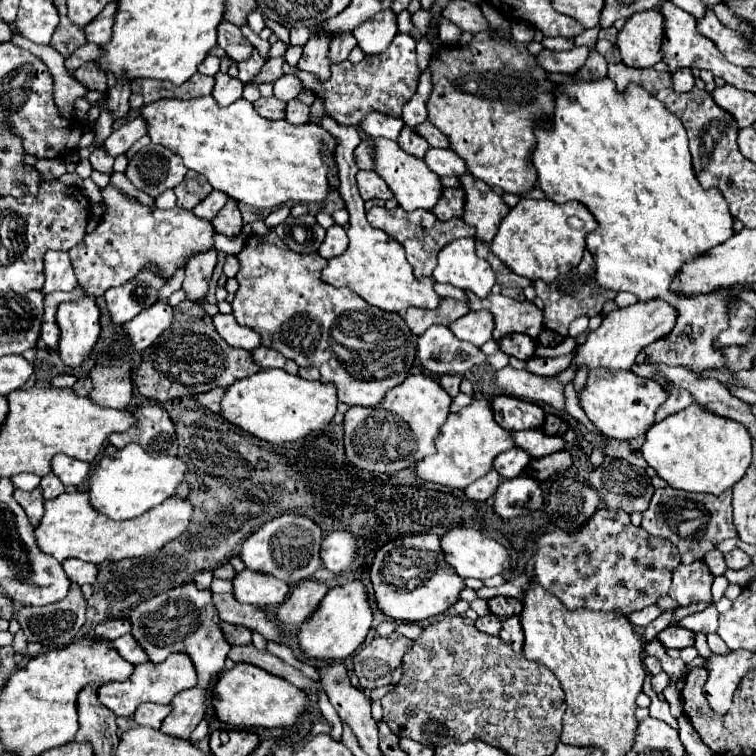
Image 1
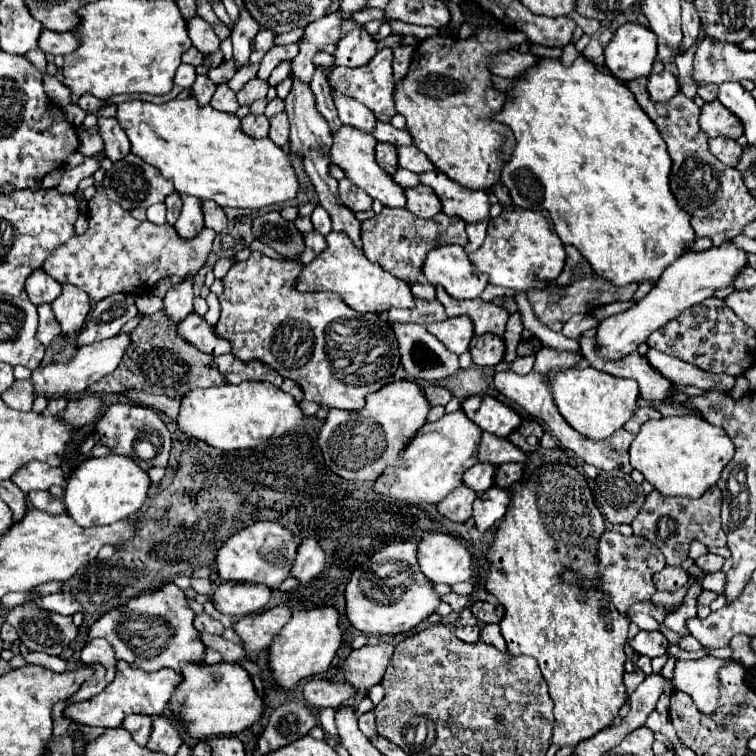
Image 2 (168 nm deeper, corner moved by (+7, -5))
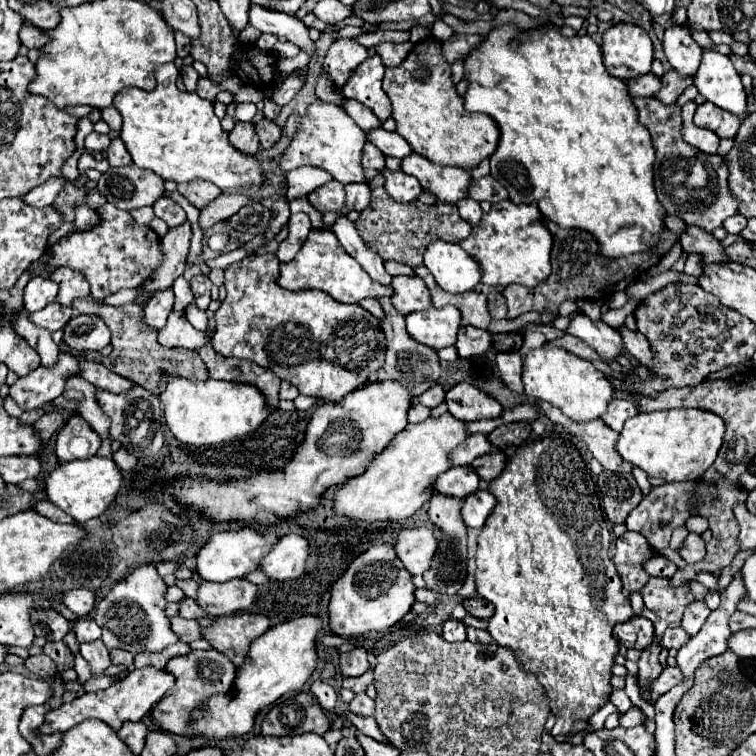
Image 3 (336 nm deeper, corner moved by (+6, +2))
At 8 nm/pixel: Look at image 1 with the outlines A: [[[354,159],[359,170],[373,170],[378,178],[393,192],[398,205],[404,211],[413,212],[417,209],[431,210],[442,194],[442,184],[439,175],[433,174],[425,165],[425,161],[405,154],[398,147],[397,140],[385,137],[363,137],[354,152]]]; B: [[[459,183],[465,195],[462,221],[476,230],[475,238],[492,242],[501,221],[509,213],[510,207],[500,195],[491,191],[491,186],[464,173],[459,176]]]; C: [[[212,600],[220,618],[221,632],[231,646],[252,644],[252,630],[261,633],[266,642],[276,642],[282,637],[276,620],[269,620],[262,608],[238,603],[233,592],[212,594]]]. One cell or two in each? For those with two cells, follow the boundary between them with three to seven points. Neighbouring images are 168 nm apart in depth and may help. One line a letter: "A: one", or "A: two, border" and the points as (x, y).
A: two, border (369, 137), (369, 153), (372, 169)
B: one
C: two, border (220, 621), (242, 624), (251, 630)

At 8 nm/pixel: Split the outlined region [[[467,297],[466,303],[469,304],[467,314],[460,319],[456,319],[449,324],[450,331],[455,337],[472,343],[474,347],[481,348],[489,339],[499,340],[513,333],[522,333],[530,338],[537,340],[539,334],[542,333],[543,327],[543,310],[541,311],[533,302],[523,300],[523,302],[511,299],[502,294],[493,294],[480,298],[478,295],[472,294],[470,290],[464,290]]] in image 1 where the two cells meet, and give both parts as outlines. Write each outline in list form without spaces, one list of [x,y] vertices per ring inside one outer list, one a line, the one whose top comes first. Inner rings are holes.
[[[464,290],[469,310],[486,310],[493,314],[494,328],[492,338],[502,339],[505,335],[522,333],[537,340],[542,333],[543,310],[541,311],[533,302],[523,302],[511,299],[502,294],[493,294],[480,298],[470,290]]]
[[[470,310],[460,319],[448,325],[455,337],[472,343],[474,347],[481,348],[485,342],[492,339],[494,328],[493,314],[486,310]]]

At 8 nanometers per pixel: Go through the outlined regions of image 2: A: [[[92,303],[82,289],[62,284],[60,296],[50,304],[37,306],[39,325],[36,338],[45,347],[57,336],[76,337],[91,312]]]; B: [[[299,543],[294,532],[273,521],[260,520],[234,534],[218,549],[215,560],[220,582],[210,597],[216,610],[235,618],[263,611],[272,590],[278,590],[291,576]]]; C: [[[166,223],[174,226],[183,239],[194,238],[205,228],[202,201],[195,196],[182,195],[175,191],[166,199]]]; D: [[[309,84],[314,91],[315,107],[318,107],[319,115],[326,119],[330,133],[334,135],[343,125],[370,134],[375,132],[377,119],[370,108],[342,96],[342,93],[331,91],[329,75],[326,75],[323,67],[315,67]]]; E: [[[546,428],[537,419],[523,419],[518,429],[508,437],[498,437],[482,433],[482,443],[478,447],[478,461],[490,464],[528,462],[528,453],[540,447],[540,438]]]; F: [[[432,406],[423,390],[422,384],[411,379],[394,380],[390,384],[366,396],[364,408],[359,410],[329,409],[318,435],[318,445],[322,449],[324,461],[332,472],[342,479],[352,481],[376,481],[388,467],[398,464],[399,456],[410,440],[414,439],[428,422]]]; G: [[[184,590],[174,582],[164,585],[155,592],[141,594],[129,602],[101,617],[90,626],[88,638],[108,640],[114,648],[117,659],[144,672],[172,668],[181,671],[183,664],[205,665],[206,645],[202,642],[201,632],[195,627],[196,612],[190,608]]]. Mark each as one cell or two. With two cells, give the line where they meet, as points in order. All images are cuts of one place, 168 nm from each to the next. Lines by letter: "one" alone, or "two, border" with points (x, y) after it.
A: two, border (50, 304), (50, 309), (59, 325), (61, 334)
B: two, border (220, 581), (233, 580), (263, 583), (271, 590)
C: two, border (182, 195), (180, 213), (177, 220), (172, 224)
D: two, border (331, 91), (331, 97), (338, 118), (343, 124)
E: two, border (507, 437), (511, 443), (514, 443), (527, 453)
F: one
G: one

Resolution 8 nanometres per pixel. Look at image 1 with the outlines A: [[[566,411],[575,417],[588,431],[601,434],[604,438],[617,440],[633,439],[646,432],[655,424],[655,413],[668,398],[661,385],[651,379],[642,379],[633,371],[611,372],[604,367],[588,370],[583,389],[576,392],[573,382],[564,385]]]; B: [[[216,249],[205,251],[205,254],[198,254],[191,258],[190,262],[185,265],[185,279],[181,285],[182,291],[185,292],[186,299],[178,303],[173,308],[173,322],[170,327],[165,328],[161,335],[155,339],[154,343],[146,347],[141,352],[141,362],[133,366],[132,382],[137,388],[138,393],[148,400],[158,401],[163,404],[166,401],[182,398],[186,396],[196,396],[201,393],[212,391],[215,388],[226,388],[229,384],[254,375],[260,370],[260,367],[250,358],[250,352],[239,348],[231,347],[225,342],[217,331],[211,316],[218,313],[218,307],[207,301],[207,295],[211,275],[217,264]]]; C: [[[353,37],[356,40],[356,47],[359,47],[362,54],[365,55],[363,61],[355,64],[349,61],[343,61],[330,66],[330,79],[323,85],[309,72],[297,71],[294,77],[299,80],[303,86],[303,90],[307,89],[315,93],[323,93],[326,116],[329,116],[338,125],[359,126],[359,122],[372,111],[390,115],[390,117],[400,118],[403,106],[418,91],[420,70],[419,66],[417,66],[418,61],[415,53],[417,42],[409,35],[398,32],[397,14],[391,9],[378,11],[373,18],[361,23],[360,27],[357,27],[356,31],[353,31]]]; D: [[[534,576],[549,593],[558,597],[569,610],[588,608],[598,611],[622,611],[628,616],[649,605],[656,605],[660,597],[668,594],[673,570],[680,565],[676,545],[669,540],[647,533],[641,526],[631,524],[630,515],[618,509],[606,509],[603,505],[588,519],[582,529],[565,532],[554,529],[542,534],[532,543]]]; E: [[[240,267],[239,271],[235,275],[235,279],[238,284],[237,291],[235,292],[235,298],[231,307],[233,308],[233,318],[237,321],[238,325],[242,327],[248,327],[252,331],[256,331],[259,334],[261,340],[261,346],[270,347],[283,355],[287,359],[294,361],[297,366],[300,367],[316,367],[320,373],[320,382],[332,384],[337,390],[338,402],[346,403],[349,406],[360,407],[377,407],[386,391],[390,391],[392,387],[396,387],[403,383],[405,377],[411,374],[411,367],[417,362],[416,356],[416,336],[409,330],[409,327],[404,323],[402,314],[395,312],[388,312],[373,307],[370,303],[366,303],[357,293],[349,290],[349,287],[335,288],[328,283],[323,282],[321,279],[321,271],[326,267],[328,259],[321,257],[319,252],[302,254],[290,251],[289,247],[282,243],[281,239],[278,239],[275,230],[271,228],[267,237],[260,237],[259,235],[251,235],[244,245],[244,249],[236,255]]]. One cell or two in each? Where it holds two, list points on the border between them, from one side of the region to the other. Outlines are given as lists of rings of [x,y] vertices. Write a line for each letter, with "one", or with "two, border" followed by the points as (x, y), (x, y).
A: two, border (577, 392), (578, 404), (599, 433)
B: two, border (186, 297), (188, 300), (196, 302), (210, 316)
C: two, border (398, 32), (384, 50), (378, 54), (365, 56)
D: one
E: one

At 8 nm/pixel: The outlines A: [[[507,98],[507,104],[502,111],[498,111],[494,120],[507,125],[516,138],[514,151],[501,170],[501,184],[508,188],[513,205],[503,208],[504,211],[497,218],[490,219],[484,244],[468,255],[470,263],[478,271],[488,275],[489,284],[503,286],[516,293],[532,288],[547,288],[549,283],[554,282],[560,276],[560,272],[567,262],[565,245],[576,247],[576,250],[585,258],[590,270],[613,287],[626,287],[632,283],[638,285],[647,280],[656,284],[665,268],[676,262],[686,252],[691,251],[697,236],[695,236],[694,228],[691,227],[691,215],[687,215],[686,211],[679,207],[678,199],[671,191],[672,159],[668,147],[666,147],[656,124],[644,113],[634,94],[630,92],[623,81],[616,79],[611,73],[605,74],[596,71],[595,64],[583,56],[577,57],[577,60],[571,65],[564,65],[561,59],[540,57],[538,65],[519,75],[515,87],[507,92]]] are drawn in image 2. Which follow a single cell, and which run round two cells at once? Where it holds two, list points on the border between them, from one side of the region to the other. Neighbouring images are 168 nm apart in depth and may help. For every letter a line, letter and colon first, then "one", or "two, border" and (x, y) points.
A: two, border (513, 205), (518, 205), (525, 209), (545, 210), (553, 223), (554, 230), (565, 244)

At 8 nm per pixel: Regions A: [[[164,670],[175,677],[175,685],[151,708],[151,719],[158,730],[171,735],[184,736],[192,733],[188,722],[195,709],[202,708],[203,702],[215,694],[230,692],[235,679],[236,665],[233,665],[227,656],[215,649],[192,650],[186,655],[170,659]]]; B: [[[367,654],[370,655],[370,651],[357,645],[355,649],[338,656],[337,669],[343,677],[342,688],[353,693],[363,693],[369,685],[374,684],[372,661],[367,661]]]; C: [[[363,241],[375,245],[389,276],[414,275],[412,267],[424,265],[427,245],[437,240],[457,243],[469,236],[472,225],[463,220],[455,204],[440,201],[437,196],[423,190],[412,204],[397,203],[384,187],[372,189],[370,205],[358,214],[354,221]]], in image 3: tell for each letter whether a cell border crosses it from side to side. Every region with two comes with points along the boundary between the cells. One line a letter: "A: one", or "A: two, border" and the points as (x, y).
A: one
B: two, border (370, 668), (356, 676), (343, 678)
C: two, border (384, 260), (393, 259), (408, 264), (411, 267)

